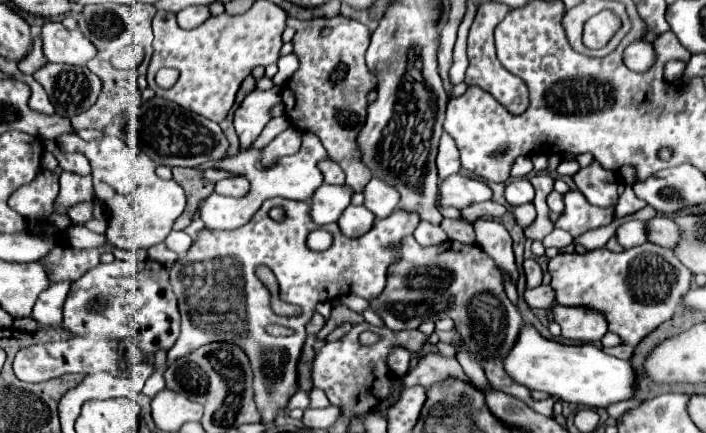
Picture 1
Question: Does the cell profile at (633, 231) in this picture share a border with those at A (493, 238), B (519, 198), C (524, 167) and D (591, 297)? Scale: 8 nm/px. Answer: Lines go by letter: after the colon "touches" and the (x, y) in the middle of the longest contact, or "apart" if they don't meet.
A: apart
B: apart
C: apart
D: touches (635, 245)

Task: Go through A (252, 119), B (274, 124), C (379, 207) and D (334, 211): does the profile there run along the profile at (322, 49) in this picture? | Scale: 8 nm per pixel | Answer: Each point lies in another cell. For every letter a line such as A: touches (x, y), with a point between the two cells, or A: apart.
A: touches (281, 96)
B: touches (288, 118)
C: touches (366, 184)
D: touches (350, 186)

